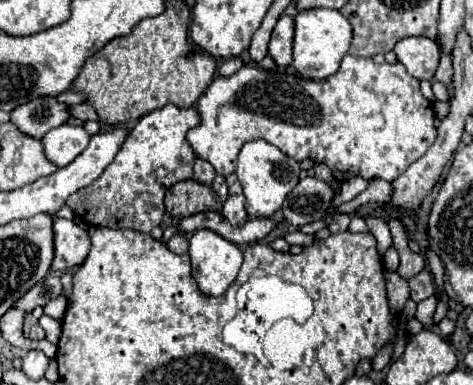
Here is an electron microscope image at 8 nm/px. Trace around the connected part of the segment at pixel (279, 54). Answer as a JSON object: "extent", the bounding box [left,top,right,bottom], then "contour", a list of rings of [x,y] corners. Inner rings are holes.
{"extent":[269,14,295,66],"contour":[[[283,14],[279,16],[273,34],[271,34],[271,42],[269,42],[269,56],[279,64],[279,66],[289,66],[293,62],[291,52],[293,52],[293,28],[295,22],[291,16]]]}

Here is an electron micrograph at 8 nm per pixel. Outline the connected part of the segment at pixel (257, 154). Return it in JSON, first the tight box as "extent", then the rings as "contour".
{"extent":[235,140,299,218],"contour":[[[251,140],[239,152],[235,174],[243,186],[247,214],[251,218],[269,218],[281,208],[287,194],[295,188],[299,180],[299,162],[265,140]]]}

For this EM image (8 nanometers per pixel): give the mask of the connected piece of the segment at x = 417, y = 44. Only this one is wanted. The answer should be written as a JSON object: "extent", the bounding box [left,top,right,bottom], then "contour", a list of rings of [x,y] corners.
{"extent":[395,38,439,80],"contour":[[[403,38],[395,44],[397,60],[417,80],[431,80],[439,66],[439,46],[429,38]]]}

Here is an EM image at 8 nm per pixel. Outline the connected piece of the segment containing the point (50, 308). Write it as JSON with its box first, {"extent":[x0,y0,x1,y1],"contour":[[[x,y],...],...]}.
{"extent":[45,296,67,320],"contour":[[[59,296],[59,298],[51,300],[51,302],[45,306],[45,314],[57,320],[57,318],[61,318],[61,316],[65,314],[65,308],[67,308],[67,300],[65,300],[65,296]]]}

